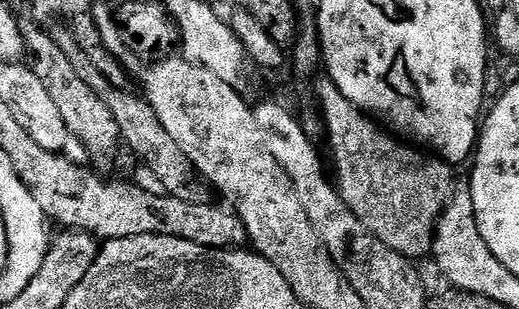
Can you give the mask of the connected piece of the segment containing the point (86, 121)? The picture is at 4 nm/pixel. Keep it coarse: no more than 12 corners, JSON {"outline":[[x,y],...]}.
{"outline":[[22,23],[35,75],[68,135],[113,169],[120,143],[109,108],[50,33]]}

